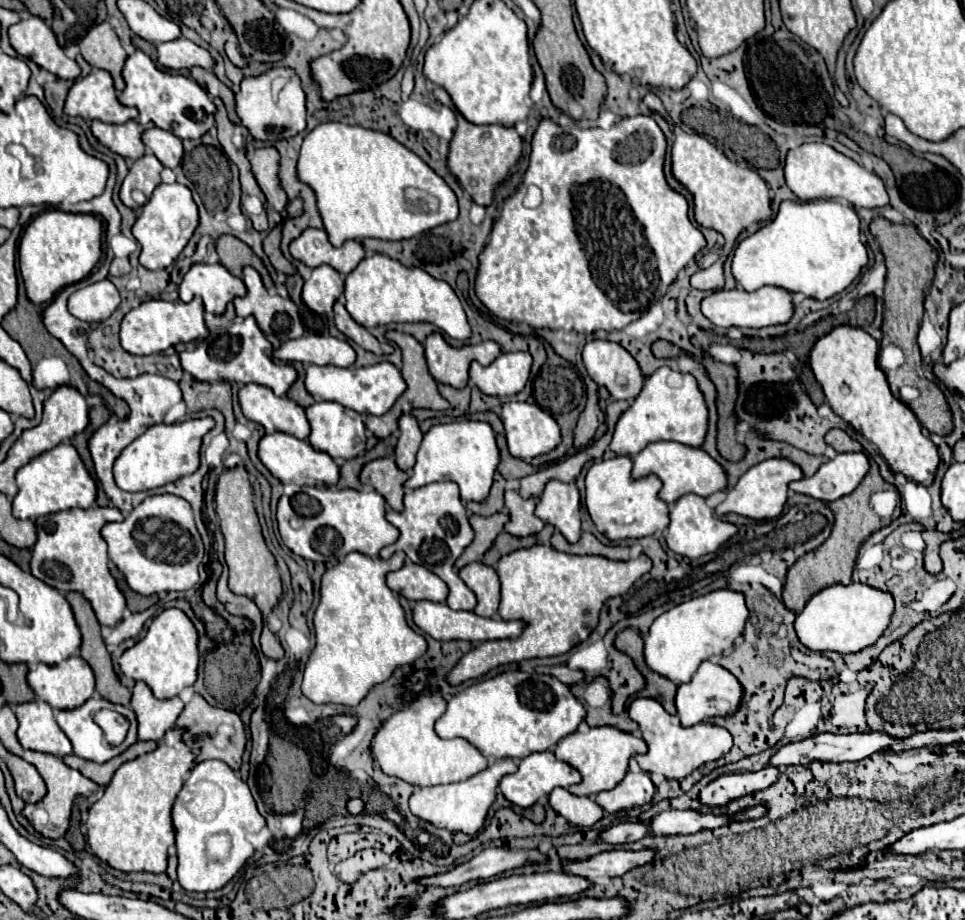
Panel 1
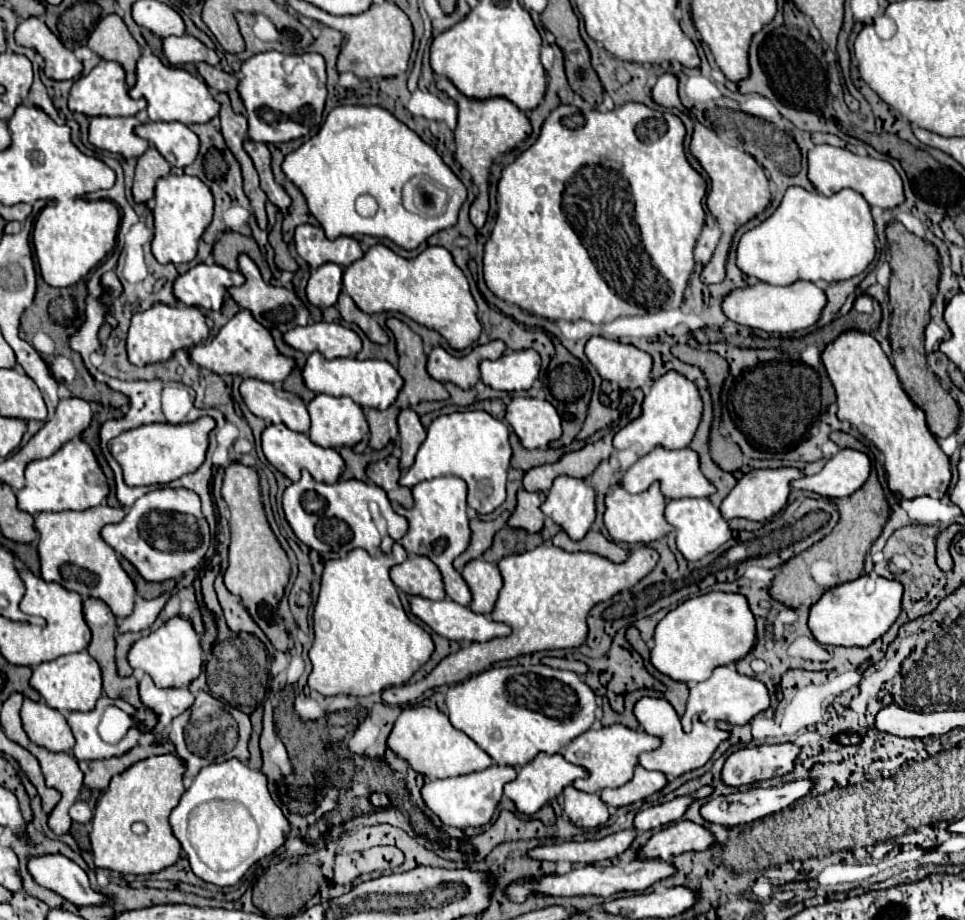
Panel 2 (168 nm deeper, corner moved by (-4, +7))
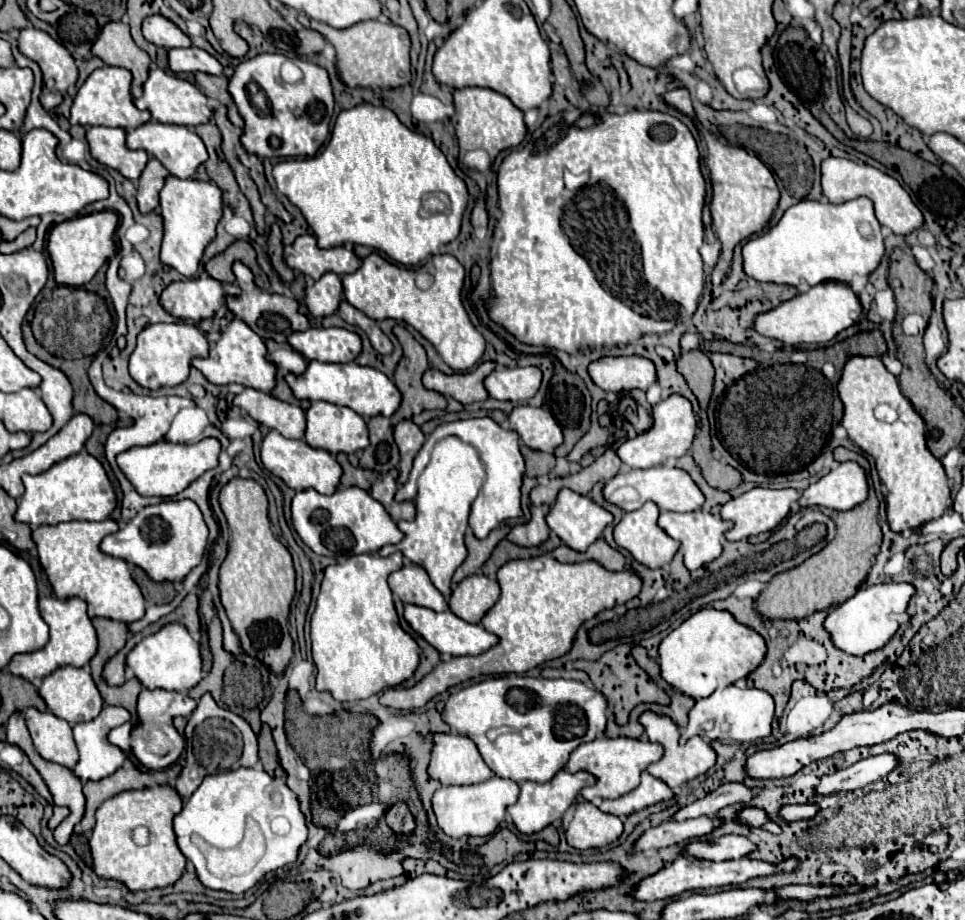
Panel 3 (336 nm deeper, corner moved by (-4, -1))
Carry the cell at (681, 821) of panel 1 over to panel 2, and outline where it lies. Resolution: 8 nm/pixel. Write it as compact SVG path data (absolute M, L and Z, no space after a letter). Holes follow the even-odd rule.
M806 778L806 780L788 782L788 784L782 784L782 786L776 786L776 788L750 788L746 792L734 792L734 794L728 794L728 796L714 796L712 800L708 800L702 806L700 814L702 814L704 820L716 822L716 824L722 824L722 826L750 824L754 820L760 820L760 818L766 818L766 816L782 812L786 806L790 806L792 802L806 796L812 788L814 788L814 782Z

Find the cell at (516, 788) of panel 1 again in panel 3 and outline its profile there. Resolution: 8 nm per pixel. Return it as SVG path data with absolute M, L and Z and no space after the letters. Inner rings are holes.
M558 770L558 774L548 780L548 782L522 782L520 784L520 796L518 800L508 806L508 814L512 816L512 822L516 824L516 828L522 832L522 834L534 834L534 832L540 832L544 826L560 820L566 812L566 808L574 802L574 798L578 796L578 792L584 788L584 786L592 786L596 780L592 778L592 774L588 772L576 772L576 774L570 774L568 770Z

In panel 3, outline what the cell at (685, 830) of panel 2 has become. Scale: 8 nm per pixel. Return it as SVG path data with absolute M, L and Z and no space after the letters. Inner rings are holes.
M720 836L720 838L714 838L714 842L694 840L688 846L684 846L682 854L692 856L692 858L722 862L722 860L742 858L748 852L752 852L754 848L756 848L756 844L752 844L750 840L746 840L742 836Z

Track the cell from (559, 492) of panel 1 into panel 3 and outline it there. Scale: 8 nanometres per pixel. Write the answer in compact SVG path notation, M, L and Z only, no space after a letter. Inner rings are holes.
M564 488L552 504L546 522L566 546L584 552L602 536L604 526L612 522L612 514L598 506L590 496Z

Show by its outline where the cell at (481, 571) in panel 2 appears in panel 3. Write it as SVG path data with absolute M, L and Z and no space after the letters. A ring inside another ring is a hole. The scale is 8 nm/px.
M472 574L454 586L450 598L450 610L470 622L480 624L486 612L496 604L500 596L500 586L496 580L490 580L484 574Z

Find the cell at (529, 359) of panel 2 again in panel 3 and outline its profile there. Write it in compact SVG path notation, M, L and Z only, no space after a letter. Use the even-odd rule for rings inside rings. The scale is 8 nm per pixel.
M502 366L484 378L484 386L492 398L510 402L526 402L538 392L540 382L542 372L536 366L524 366L524 368Z

